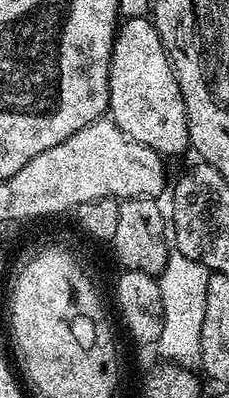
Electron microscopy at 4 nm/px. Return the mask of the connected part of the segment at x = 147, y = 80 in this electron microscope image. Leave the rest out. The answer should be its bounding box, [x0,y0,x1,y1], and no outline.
[109,16,191,158]

